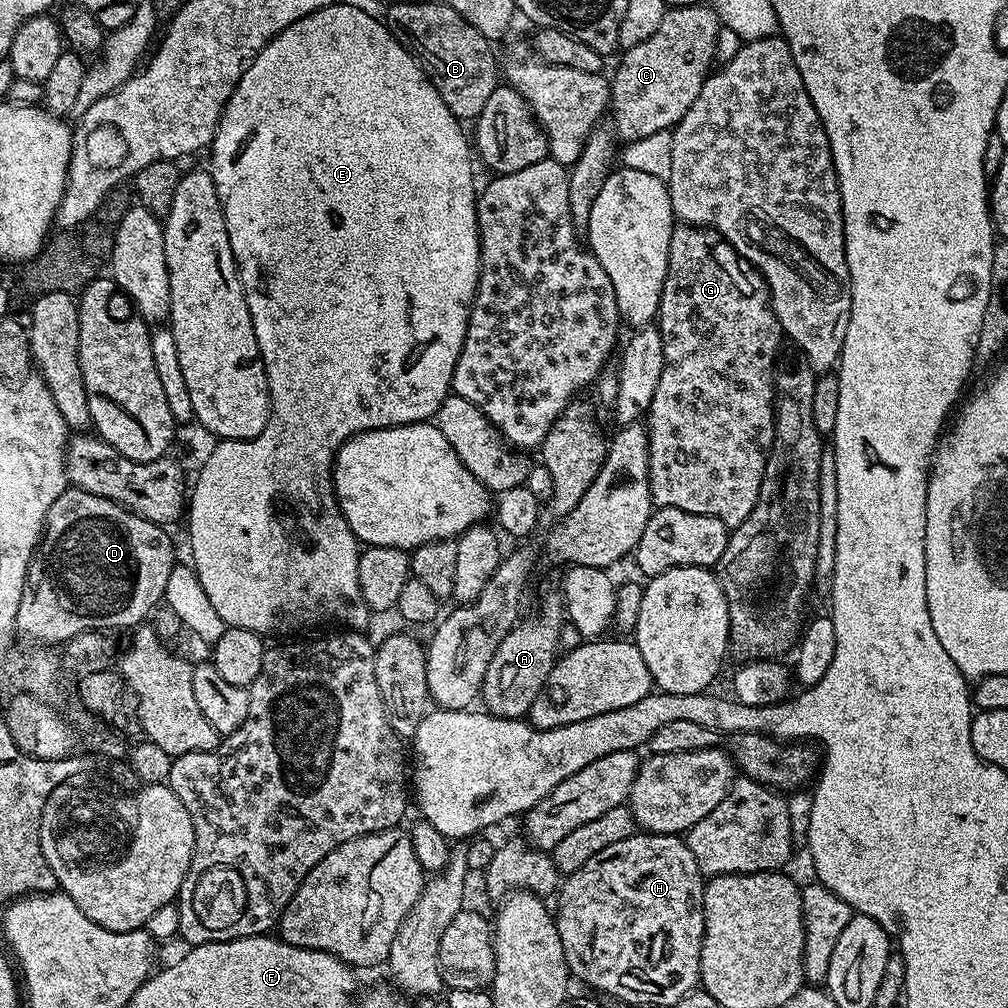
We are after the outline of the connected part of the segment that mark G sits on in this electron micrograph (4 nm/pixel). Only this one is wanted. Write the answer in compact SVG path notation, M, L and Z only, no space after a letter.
M677 223L672 230L670 254L668 255L668 277L662 286L662 298L658 313L658 327L664 347L664 369L658 378L658 390L654 390L654 402L650 402L646 427L648 429L648 481L652 491L652 502L656 508L677 508L690 514L706 514L723 522L729 530L746 522L754 502L758 502L758 490L768 461L768 451L776 437L776 413L774 411L774 373L778 368L776 347L782 341L780 323L772 309L768 283L760 271L752 267L749 260L742 260L725 240L712 228L697 228L695 224Z

